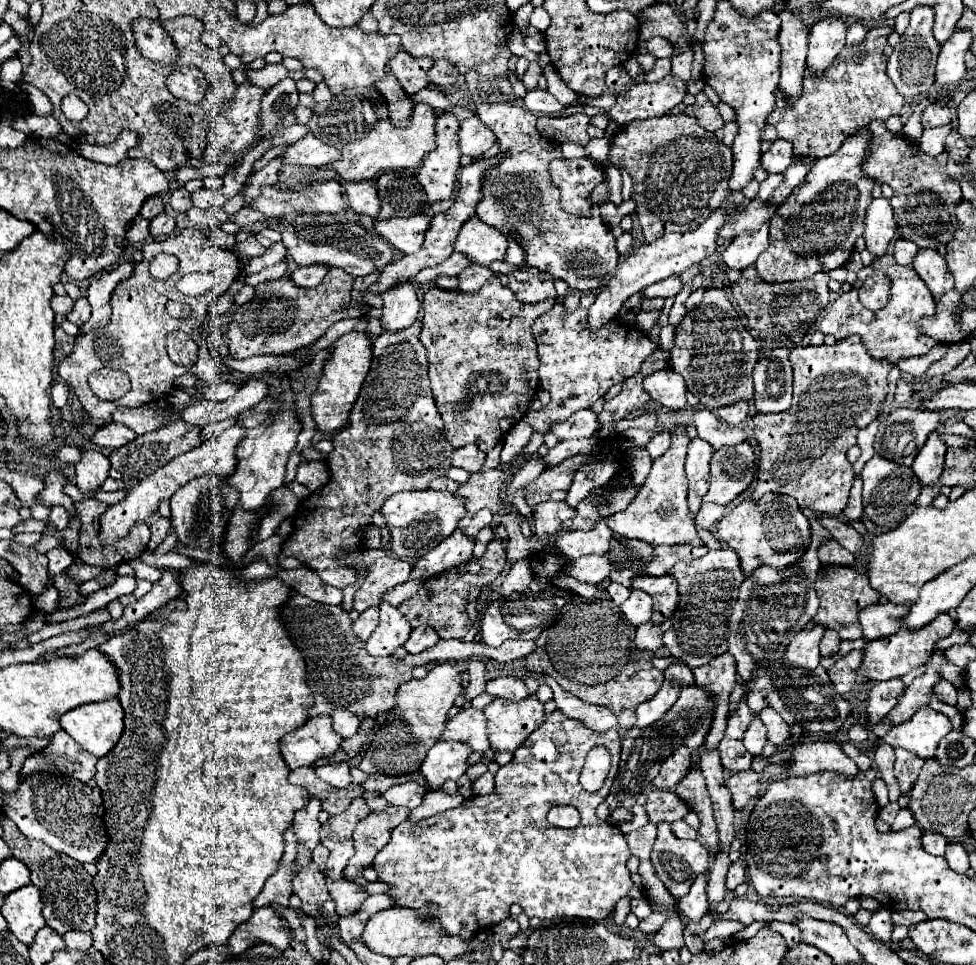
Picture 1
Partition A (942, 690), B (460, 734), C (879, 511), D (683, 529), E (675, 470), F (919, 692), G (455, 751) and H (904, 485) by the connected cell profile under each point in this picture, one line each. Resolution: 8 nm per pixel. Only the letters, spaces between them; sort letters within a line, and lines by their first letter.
A
B
C H
D E
F
G

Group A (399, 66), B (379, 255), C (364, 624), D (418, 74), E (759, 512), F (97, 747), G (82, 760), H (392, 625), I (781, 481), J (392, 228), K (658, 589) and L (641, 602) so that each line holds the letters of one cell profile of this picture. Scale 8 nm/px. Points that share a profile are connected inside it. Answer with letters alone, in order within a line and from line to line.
A D
B
C
E
F
G
H
I
J
K
L

